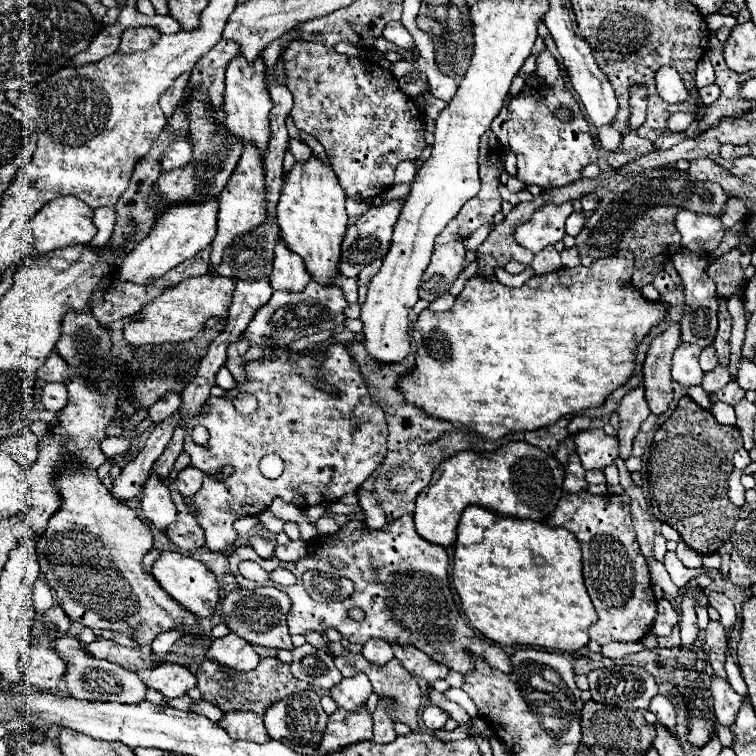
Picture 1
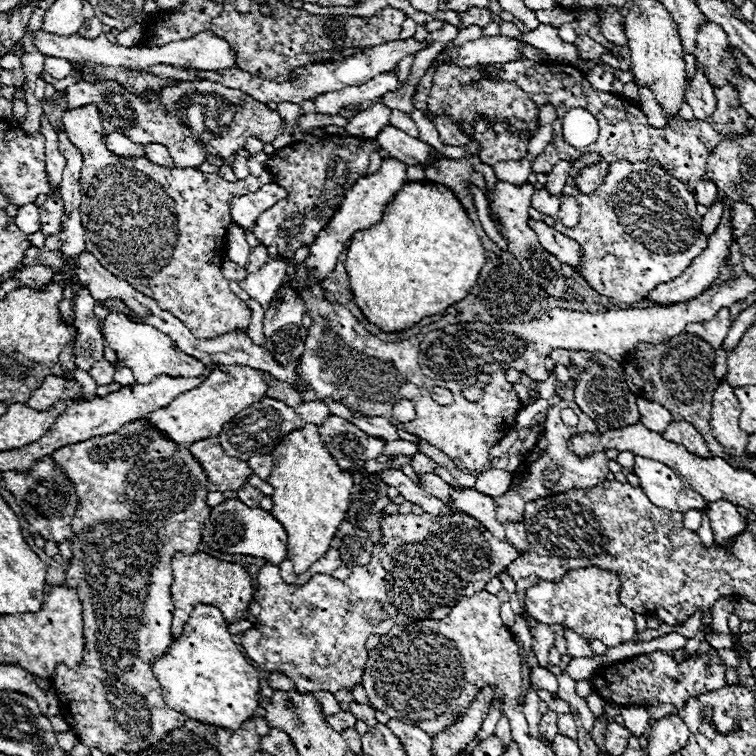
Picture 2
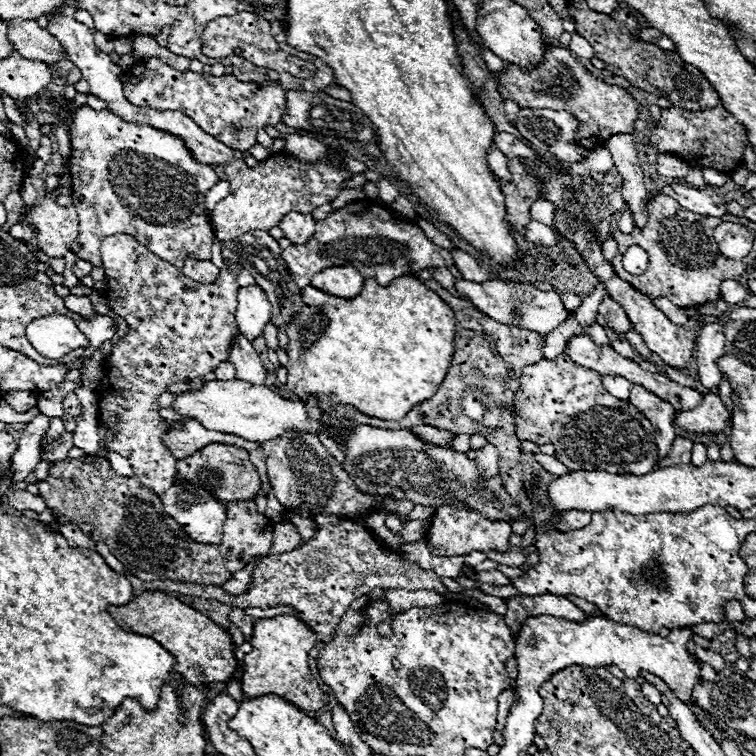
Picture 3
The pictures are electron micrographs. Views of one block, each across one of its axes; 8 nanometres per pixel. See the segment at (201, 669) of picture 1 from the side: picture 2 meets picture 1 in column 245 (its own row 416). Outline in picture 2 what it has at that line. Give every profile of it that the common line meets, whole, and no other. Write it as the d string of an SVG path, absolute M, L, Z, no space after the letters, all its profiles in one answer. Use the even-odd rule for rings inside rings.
M680 334L664 344L640 344L624 362L624 376L630 378L632 384L638 386L640 396L652 402L662 404L672 412L672 420L686 420L690 422L700 436L704 436L710 456L718 456L722 460L730 460L732 454L728 448L716 442L710 430L710 410L712 410L712 392L718 386L714 376L714 350L708 342L696 338L694 334Z

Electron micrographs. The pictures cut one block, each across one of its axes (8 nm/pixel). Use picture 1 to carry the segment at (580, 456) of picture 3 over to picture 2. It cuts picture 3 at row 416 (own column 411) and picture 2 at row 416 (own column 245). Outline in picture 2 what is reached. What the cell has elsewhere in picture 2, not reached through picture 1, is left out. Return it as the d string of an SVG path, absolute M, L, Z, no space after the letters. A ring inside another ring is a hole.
M560 400L556 406L548 408L546 412L546 430L540 436L538 444L528 452L528 456L522 458L520 468L514 472L514 480L512 480L512 488L500 496L500 500L496 500L496 518L500 524L510 524L510 522L522 522L524 520L524 506L528 502L534 502L542 496L554 496L560 492L566 492L570 488L578 488L578 490L588 490L592 486L598 486L606 480L606 476L610 474L608 470L608 458L606 452L596 452L596 456L590 458L578 458L568 454L566 448L566 440L574 434L574 432L598 432L598 426L592 422L592 418L588 418L574 402L566 402ZM564 408L572 408L574 414L578 416L578 426L566 426L560 418L560 412Z

